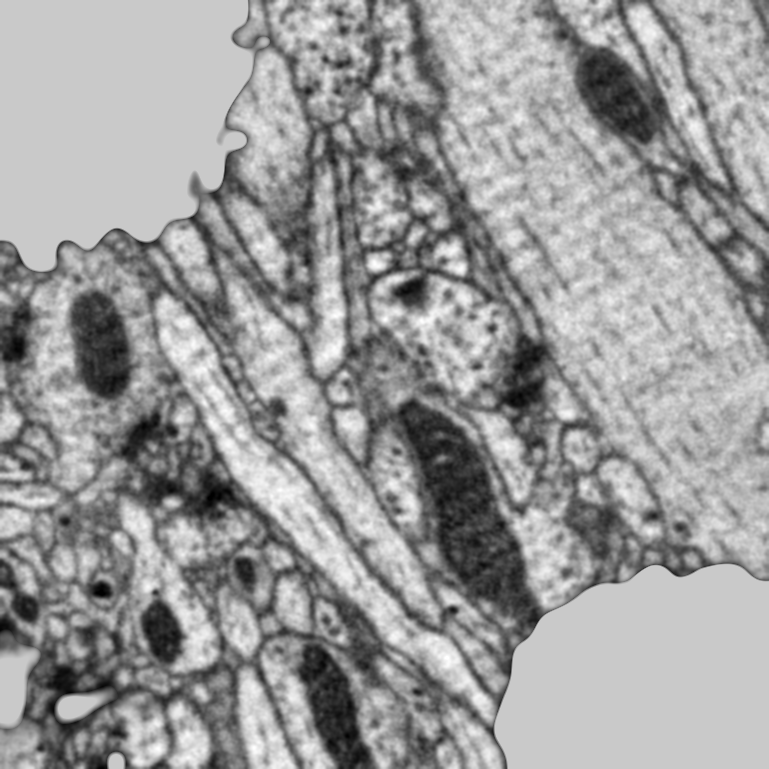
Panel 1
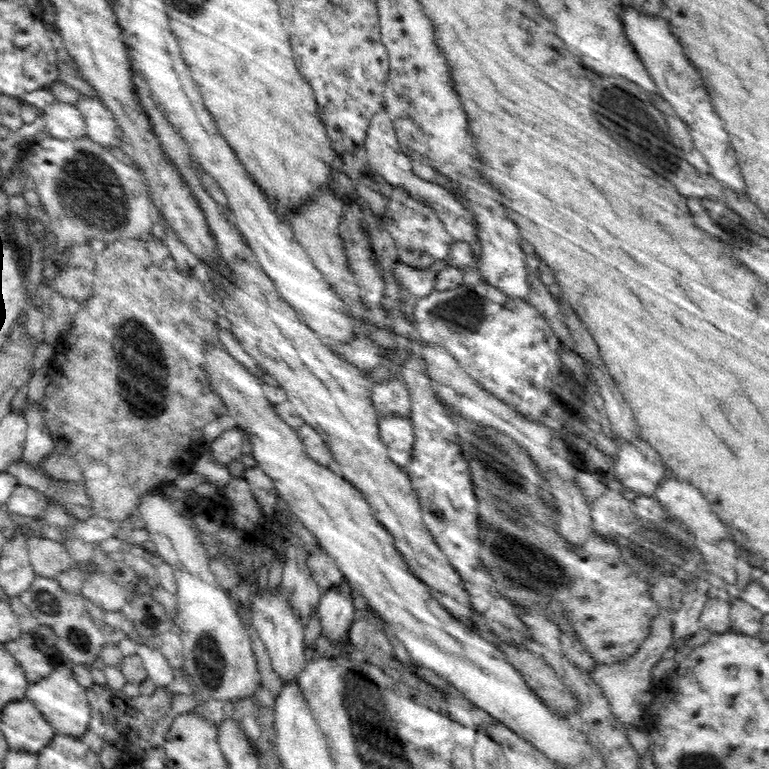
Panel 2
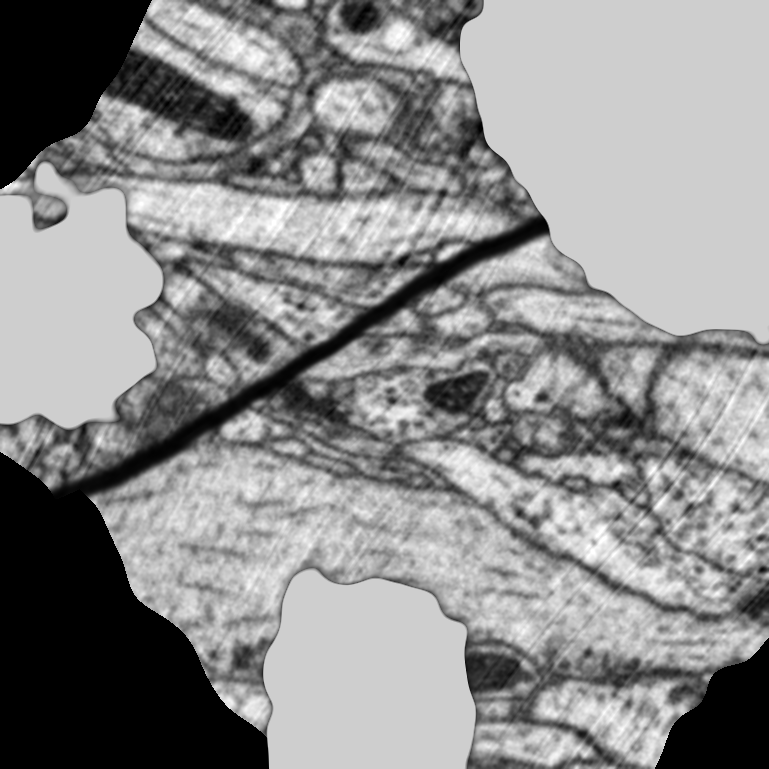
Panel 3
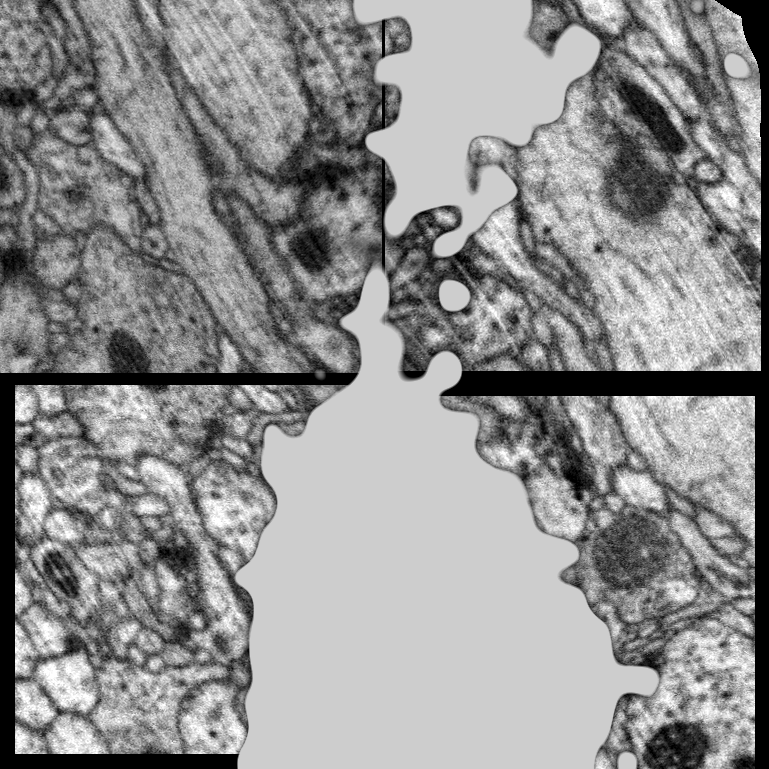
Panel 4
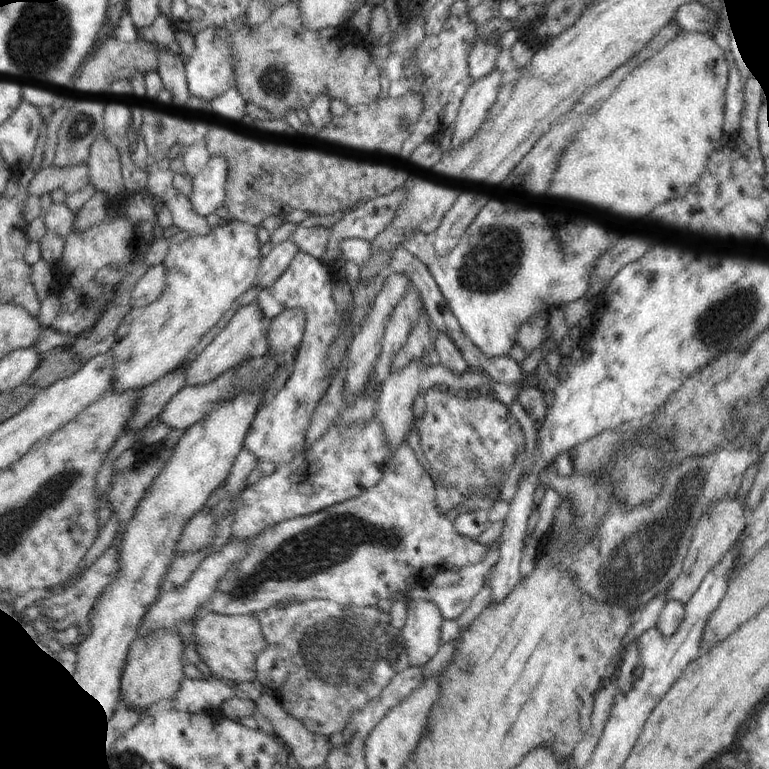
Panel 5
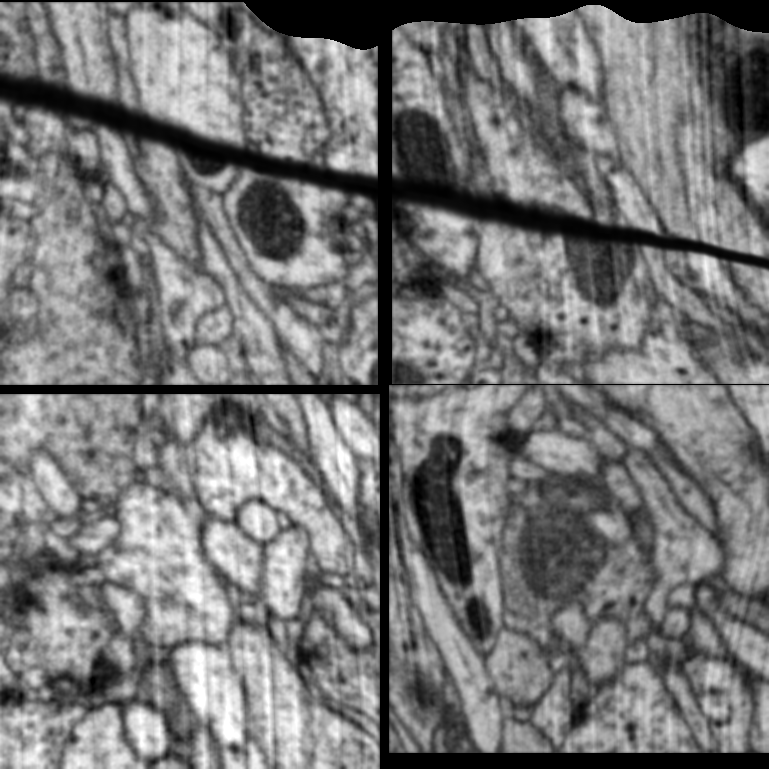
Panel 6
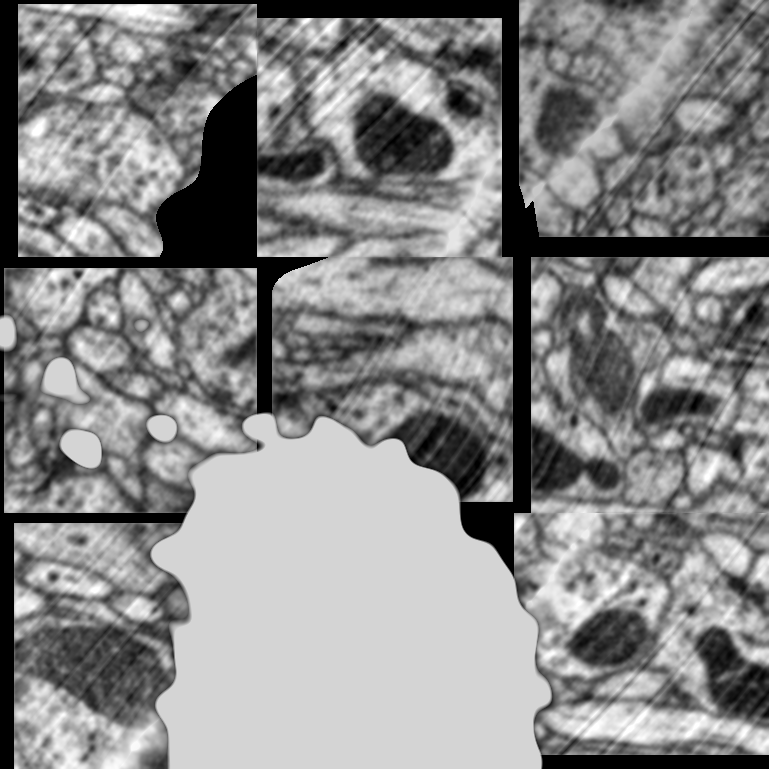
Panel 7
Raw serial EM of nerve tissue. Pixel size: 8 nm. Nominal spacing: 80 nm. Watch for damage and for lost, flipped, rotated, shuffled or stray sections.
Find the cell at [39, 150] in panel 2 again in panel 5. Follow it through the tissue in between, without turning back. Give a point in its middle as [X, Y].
[443, 57]

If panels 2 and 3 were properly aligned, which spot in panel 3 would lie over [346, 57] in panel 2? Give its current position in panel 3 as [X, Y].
[707, 520]

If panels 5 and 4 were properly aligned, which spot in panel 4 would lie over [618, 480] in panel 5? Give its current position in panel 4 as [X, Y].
[561, 181]

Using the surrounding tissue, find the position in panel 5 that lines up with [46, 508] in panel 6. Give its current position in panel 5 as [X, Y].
[195, 173]

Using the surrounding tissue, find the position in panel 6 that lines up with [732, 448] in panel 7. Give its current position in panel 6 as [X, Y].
[578, 719]

